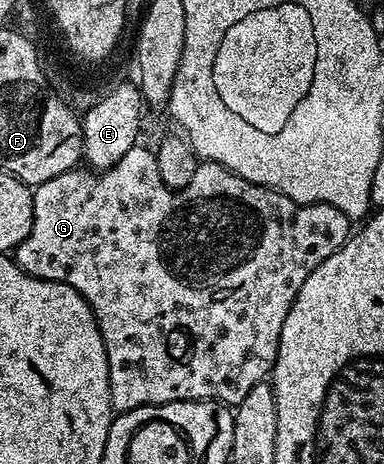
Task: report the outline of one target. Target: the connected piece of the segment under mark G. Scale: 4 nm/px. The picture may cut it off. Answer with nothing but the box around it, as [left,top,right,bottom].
[17,144,351,412]

